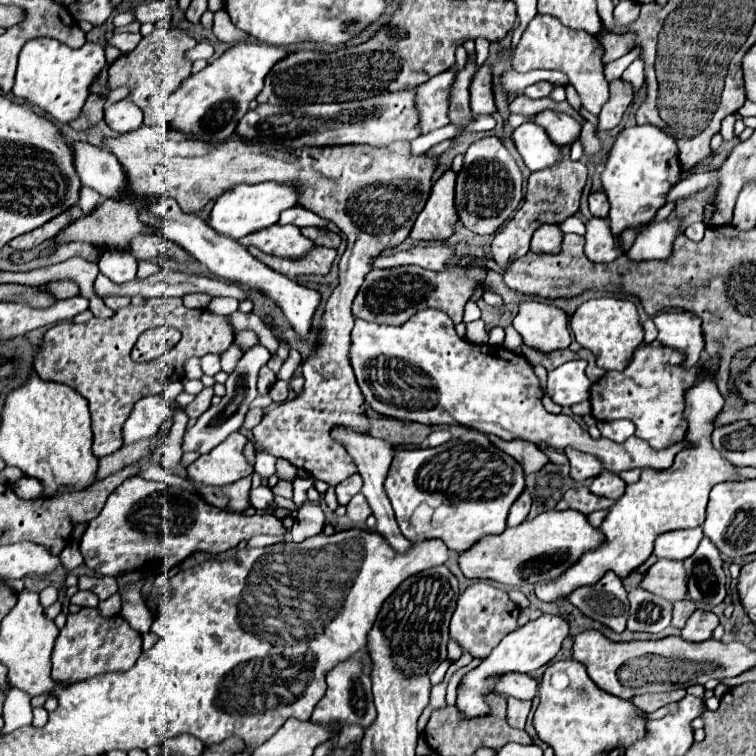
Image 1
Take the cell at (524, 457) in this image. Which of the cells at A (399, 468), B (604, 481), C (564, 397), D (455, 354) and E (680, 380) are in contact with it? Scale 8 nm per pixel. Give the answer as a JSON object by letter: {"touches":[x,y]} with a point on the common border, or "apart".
{"A":{"touches":[509,455]},"B":"apart","C":"apart","D":{"touches":[514,439]},"E":"apart"}

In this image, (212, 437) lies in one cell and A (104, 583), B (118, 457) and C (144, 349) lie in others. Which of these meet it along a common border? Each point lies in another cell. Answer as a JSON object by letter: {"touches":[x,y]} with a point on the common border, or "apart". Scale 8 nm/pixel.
{"A":"apart","B":"apart","C":"apart"}

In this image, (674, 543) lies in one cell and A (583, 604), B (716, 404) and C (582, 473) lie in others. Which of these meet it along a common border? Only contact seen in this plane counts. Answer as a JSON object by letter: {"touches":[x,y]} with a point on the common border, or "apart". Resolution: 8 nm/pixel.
{"A":"apart","B":{"touches":[671,530]},"C":"apart"}

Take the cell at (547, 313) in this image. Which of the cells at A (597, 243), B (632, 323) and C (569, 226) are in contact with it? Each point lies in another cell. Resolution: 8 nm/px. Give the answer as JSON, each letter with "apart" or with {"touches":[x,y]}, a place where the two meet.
{"A":"apart","B":{"touches":[569,328]},"C":"apart"}

